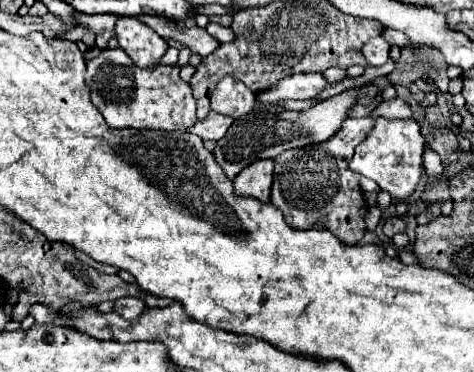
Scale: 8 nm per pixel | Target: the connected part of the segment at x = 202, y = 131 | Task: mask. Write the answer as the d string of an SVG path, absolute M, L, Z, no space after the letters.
M209 112L209 116L205 120L199 120L191 126L191 134L199 136L201 140L219 140L225 136L227 128L233 124L233 118Z

